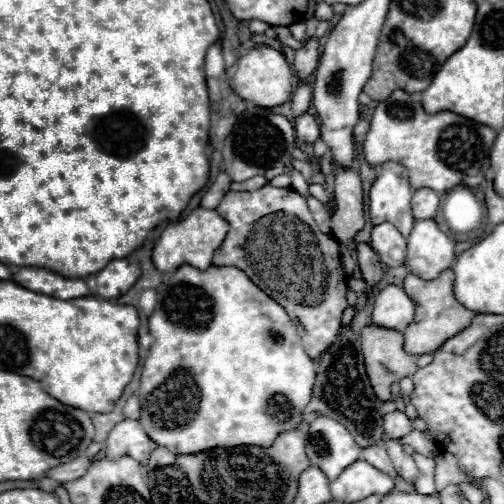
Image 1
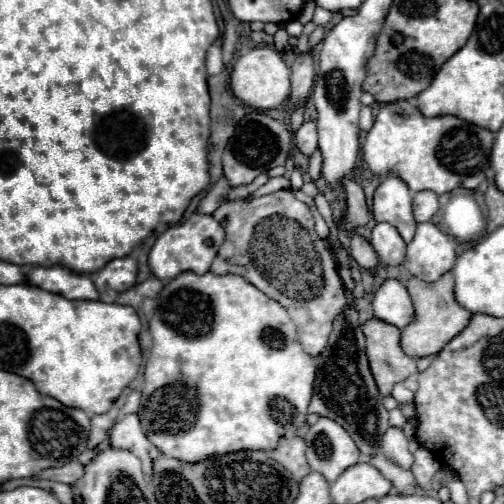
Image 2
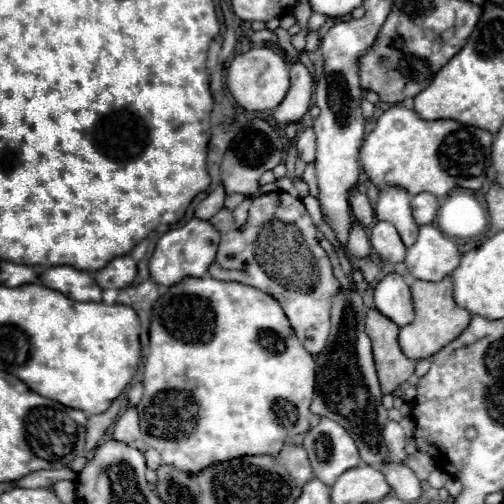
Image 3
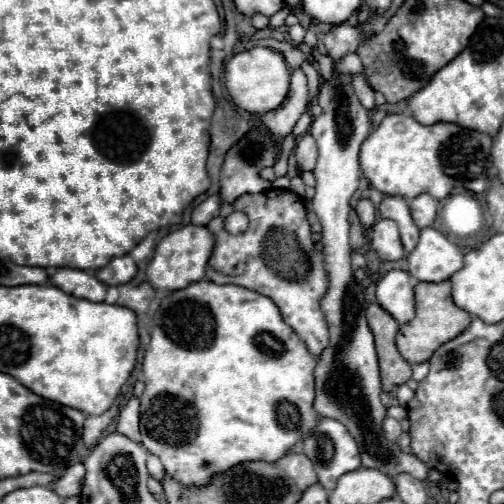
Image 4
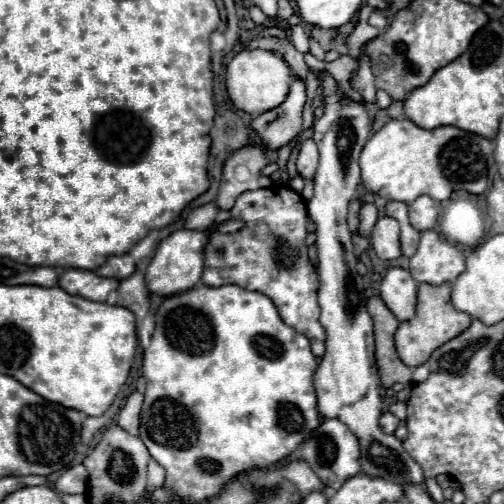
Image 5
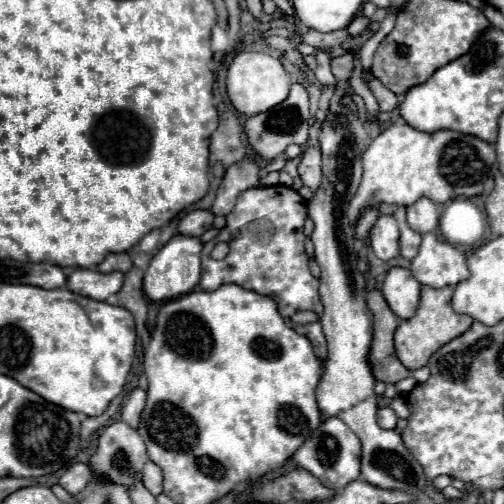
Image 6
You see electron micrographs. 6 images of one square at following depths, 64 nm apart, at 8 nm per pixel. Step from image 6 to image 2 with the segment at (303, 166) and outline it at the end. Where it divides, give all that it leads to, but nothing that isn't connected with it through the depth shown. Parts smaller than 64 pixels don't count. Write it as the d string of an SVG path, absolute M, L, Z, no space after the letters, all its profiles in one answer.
M308 120L304 122L296 132L294 132L294 142L298 146L298 150L306 156L312 156L312 152L318 146L318 134L316 134L316 122Z

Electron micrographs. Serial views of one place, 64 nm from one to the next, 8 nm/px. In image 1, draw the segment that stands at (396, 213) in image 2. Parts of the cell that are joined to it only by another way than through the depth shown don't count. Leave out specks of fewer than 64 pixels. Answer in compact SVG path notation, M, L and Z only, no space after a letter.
M384 162L384 164L380 164L378 178L372 182L372 188L370 188L370 204L368 206L370 206L372 224L390 222L402 232L402 236L408 238L408 234L414 228L414 216L412 216L412 210L410 210L412 192L414 192L414 188L408 184L406 168L400 162Z

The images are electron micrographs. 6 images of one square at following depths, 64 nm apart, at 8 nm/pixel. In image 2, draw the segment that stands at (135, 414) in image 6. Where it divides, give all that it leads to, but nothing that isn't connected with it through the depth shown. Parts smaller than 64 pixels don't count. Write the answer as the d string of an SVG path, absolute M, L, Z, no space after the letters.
M128 414L124 420L120 420L112 428L110 446L120 448L120 450L130 450L132 454L136 454L144 464L144 472L152 474L152 460L150 460L152 442L144 436L144 432L140 428L140 420L136 414Z

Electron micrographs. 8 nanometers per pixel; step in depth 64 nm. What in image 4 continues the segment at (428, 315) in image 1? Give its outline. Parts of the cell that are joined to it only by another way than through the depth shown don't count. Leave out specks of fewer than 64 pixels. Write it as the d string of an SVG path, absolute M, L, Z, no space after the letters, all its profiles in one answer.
M450 280L432 284L432 282L418 282L414 286L414 296L416 296L416 318L404 326L400 326L400 332L396 336L396 346L400 354L410 362L426 362L430 356L448 340L456 338L460 332L464 332L470 324L470 314L462 308L458 308L452 302L450 296Z

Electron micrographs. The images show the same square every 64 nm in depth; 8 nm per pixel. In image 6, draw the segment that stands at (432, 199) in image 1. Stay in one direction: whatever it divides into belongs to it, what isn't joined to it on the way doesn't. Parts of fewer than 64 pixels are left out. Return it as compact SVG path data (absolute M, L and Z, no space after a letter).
M420 198L416 204L410 204L408 208L408 224L412 230L426 234L426 232L434 232L438 228L438 206L428 200L428 198Z

